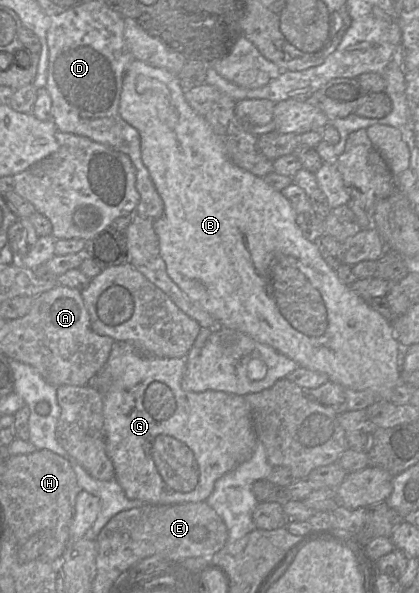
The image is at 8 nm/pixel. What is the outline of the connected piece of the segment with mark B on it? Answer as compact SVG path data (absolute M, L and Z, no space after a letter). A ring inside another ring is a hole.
M135 59L123 78L119 103L120 116L139 131L141 159L163 200L163 214L154 220L153 225L159 240L160 254L170 278L194 305L209 313L216 320L218 326L238 330L294 360L299 367L326 374L330 381L340 384L345 389L355 391L369 389L374 392L376 400L390 400L391 391L402 380L400 360L403 352L391 322L370 307L350 286L344 284L337 276L336 271L321 257L316 244L303 236L296 223L297 214L289 200L280 191L270 187L262 177L256 176L231 162L218 135L210 124L191 108L184 94L177 75Z

